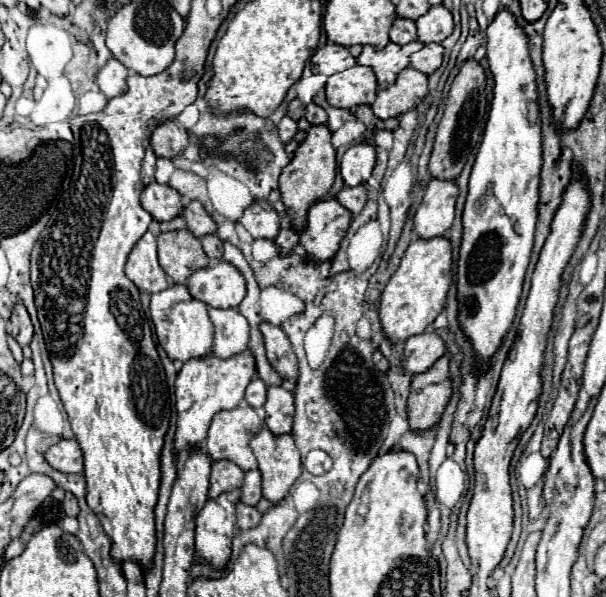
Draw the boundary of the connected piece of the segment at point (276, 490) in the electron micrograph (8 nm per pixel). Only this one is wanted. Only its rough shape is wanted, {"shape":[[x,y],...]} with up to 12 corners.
{"shape":[[292,434],[250,440],[262,496],[278,504],[302,472]]}

